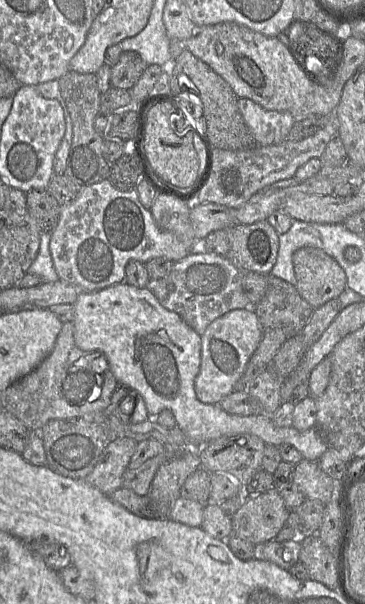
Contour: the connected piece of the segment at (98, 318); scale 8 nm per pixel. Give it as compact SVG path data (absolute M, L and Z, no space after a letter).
M121 282L97 291L83 291L74 302L75 345L85 352L101 352L107 359L109 369L117 383L136 390L144 399L149 418L155 418L160 412L170 410L180 428L191 442L191 447L202 446L222 437L233 437L238 434L251 434L259 437L266 445L280 446L289 444L295 447L303 459L317 462L328 449L328 445L314 427L299 431L293 426L279 427L271 416L264 414L240 416L229 414L218 404L205 404L198 400L195 392L195 379L201 364L201 335L197 334L175 312L164 308L147 288L138 288Z

